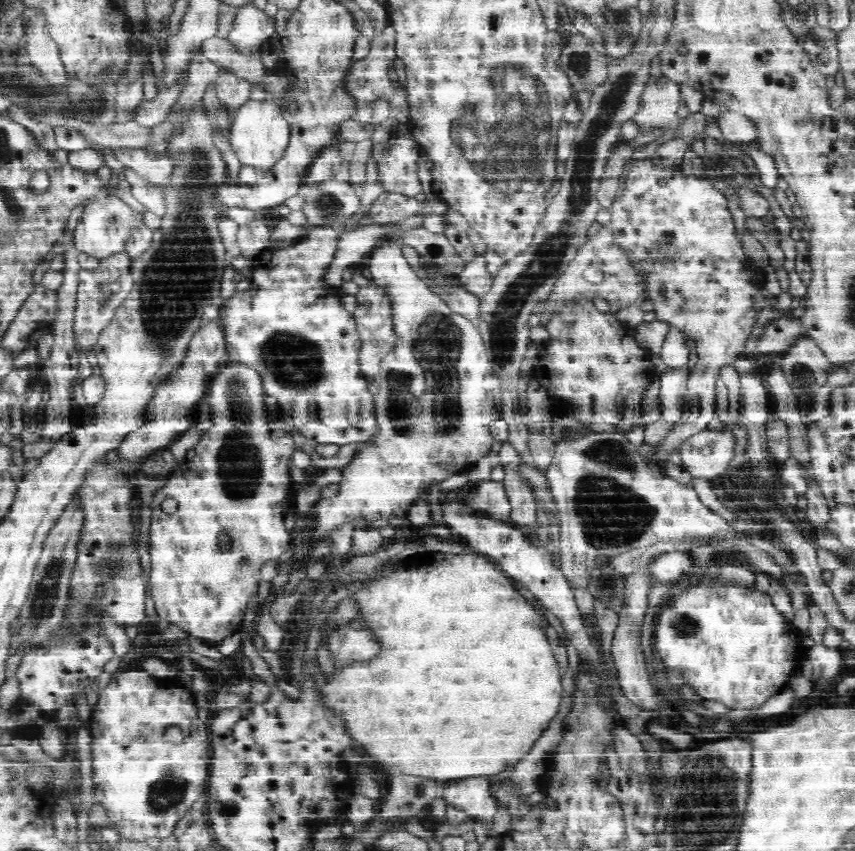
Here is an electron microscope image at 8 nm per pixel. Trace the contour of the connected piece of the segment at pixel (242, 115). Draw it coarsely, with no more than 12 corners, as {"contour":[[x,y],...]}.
{"contour":[[248,100],[228,140],[241,164],[267,174],[289,144],[277,101]]}

